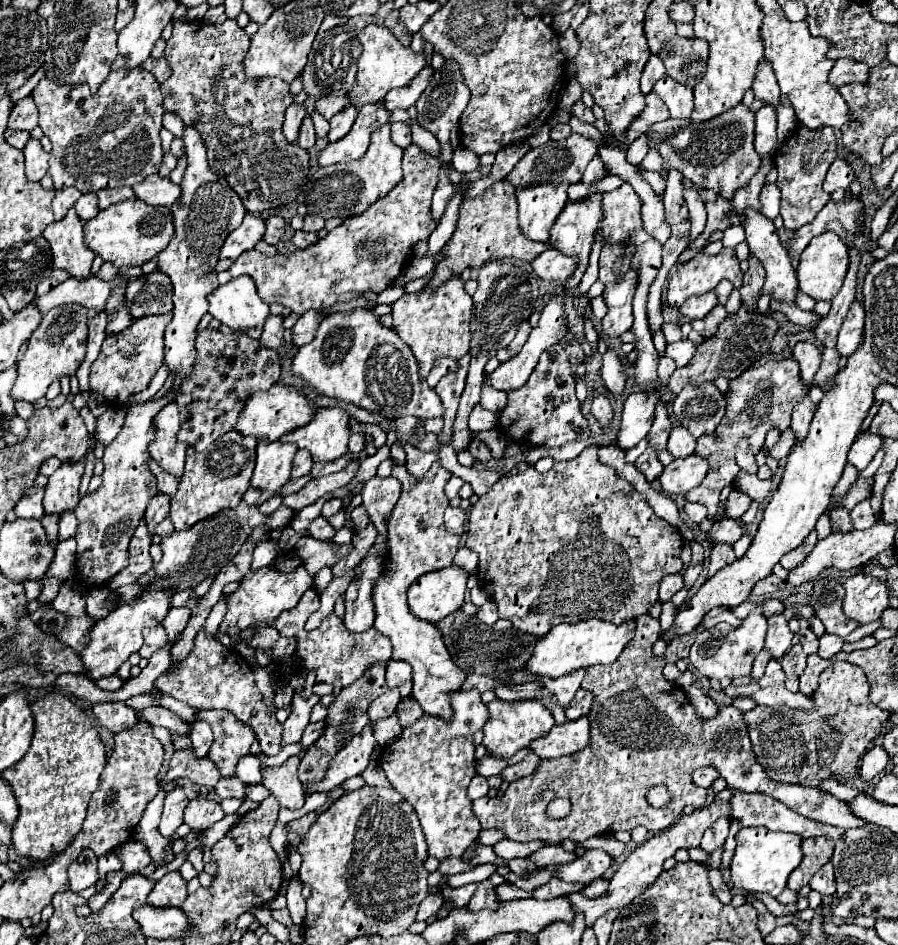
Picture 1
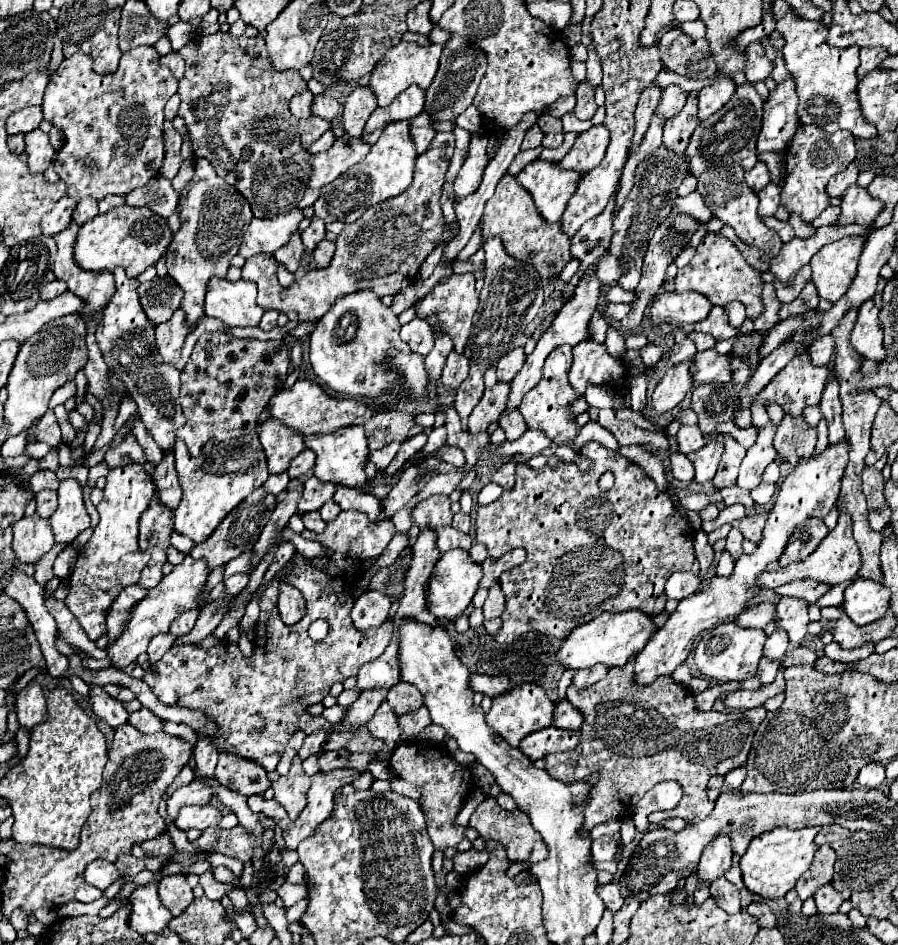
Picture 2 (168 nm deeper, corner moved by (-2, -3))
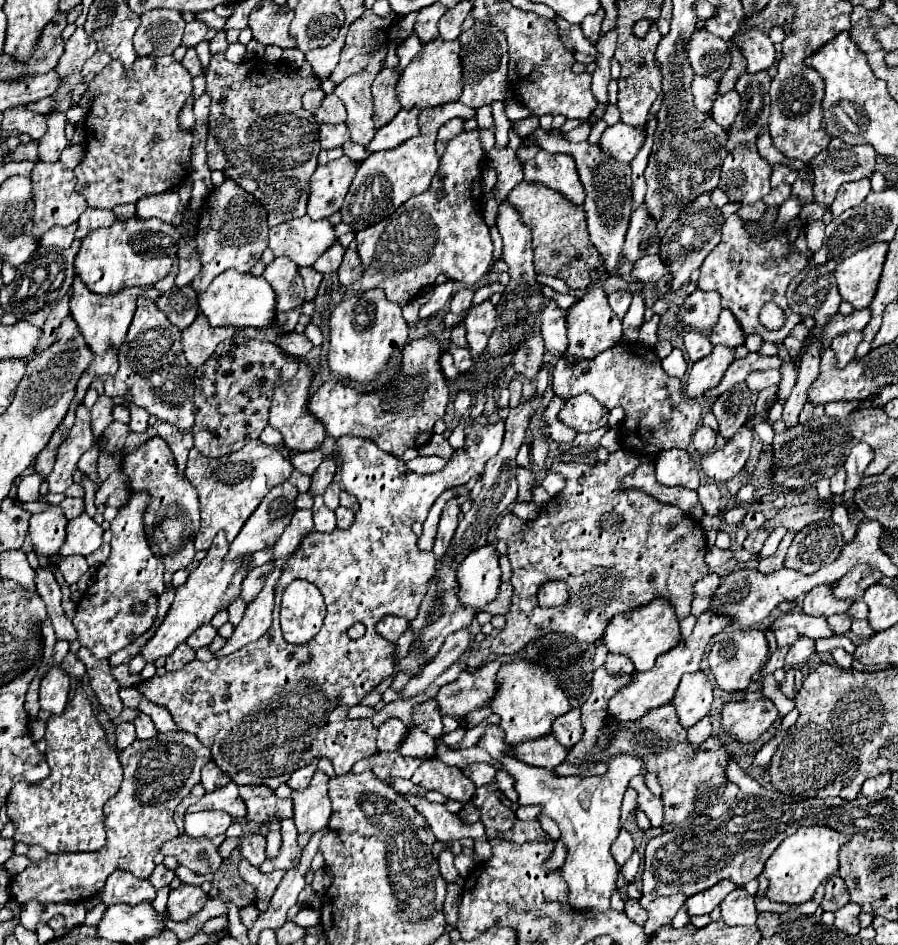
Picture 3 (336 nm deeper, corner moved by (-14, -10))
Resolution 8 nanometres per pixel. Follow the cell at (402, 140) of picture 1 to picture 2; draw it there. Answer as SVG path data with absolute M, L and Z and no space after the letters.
M422 112L422 114L418 114L416 118L410 120L410 134L412 134L412 140L414 140L416 152L422 154L436 134L430 126L430 116L426 112Z

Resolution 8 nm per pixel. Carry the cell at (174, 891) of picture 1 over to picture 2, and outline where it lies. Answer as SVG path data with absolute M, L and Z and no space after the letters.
M176 874L176 876L164 876L158 882L158 896L164 902L164 906L174 914L182 914L184 908L190 906L190 902L194 900L192 896L192 888L186 882L184 874Z

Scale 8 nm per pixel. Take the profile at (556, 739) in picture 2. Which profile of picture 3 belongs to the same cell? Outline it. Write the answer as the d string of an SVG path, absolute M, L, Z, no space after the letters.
M548 735L548 737L538 737L536 741L522 741L520 745L512 745L510 753L528 765L552 771L554 767L564 763L568 749L562 747L554 739L554 735Z

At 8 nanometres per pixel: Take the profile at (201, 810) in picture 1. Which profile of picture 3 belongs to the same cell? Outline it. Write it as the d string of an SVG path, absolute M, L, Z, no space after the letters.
M202 811L202 813L186 813L184 825L186 835L190 837L216 837L220 833L226 833L230 827L232 817L224 811Z

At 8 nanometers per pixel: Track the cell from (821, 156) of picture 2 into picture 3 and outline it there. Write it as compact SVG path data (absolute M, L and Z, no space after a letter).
M832 137L826 151L830 151L828 159L822 159L822 155L820 155L816 161L810 163L810 169L816 175L816 179L814 179L814 201L820 205L830 205L842 183L872 177L874 165L876 165L876 151L872 145L848 145L842 139Z

